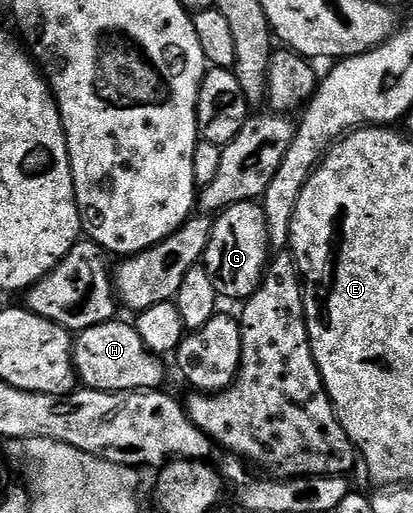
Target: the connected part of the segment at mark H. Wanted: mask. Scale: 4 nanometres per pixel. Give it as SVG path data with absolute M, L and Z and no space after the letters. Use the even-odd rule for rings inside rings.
M123 318L107 320L98 326L90 326L86 330L75 333L72 345L72 362L76 365L76 375L79 383L86 388L99 392L146 392L161 387L164 380L165 361L152 353L144 345L136 330L135 323L128 324Z

